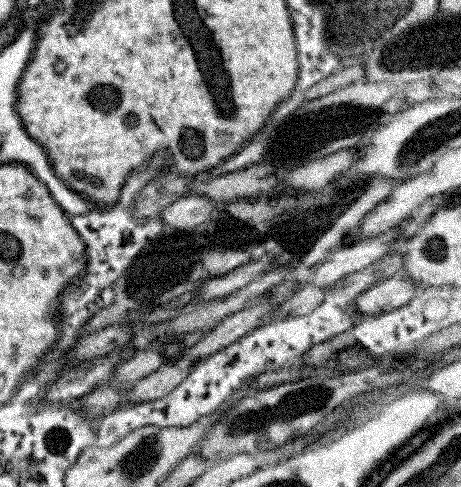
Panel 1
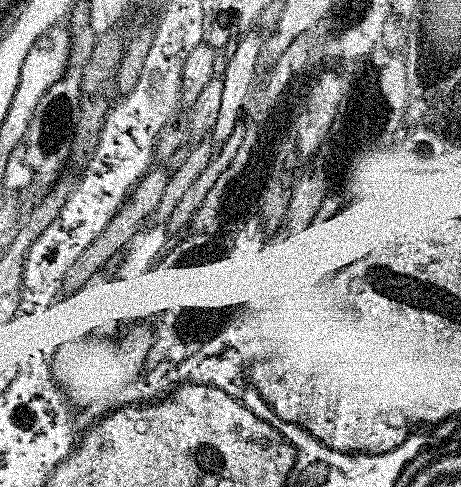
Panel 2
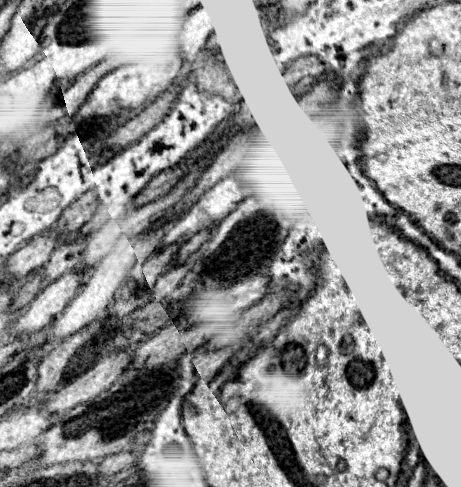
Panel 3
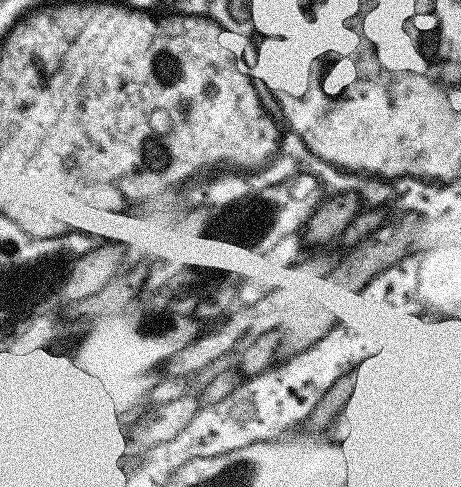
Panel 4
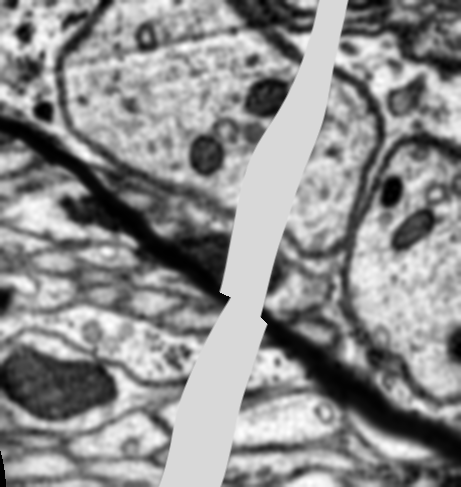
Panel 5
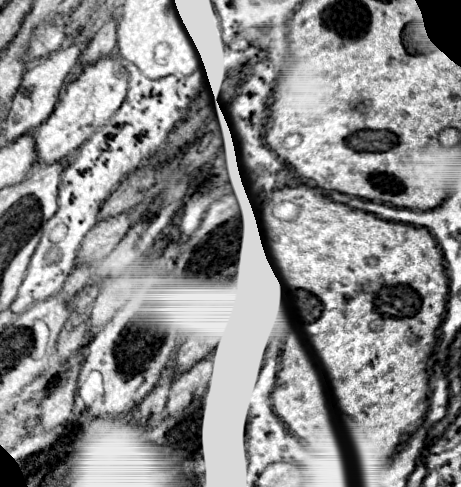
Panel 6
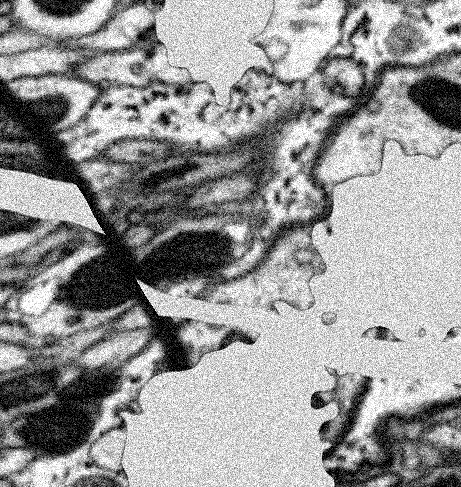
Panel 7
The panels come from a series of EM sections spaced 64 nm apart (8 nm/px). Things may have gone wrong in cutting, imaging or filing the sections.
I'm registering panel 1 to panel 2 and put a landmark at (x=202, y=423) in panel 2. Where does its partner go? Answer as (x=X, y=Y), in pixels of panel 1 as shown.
(x=47, y=258)

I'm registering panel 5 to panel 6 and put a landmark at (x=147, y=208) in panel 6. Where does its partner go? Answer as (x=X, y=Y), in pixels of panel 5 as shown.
(x=188, y=292)

